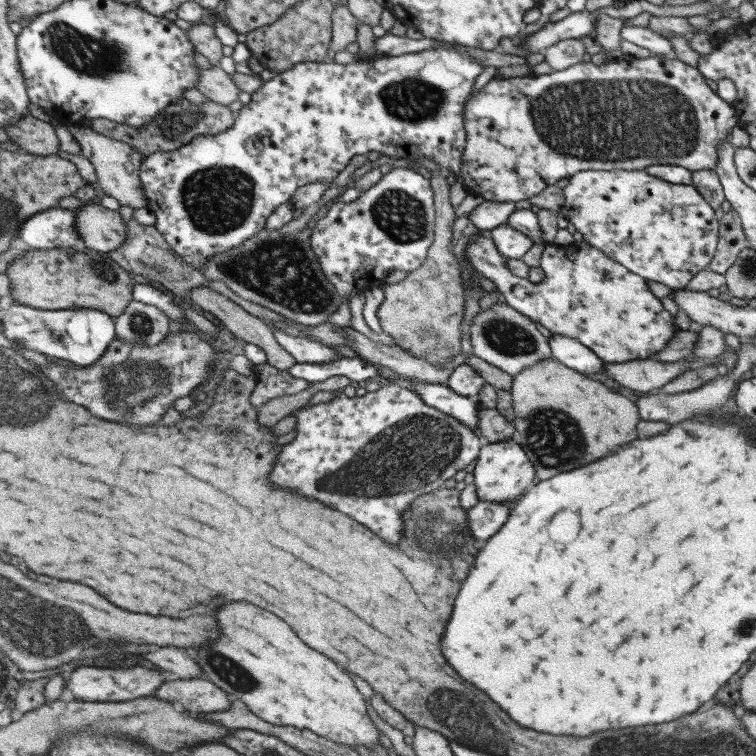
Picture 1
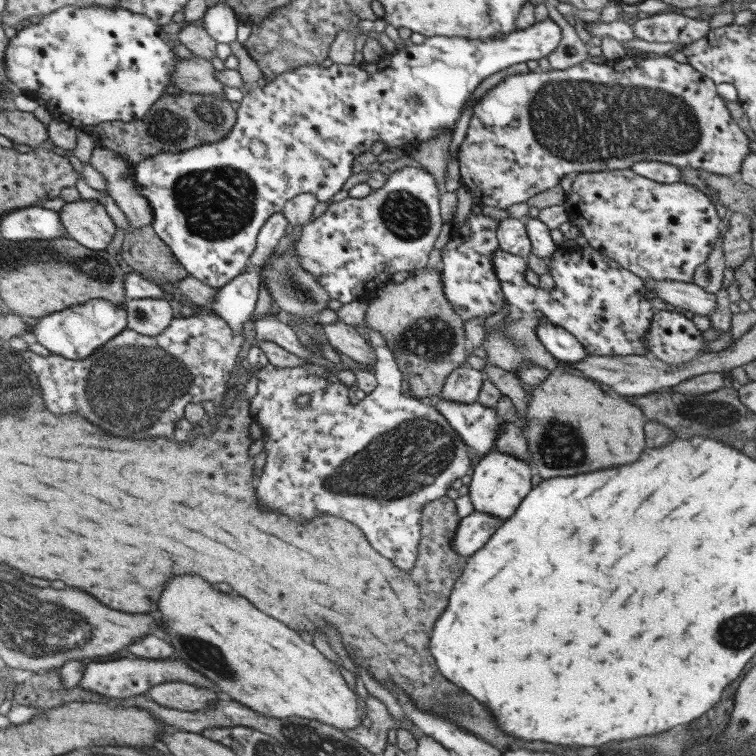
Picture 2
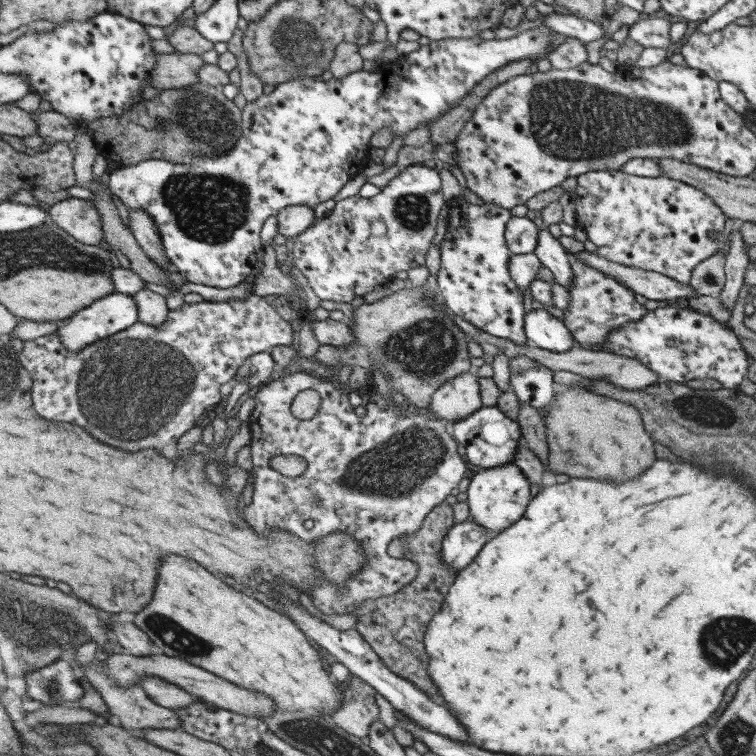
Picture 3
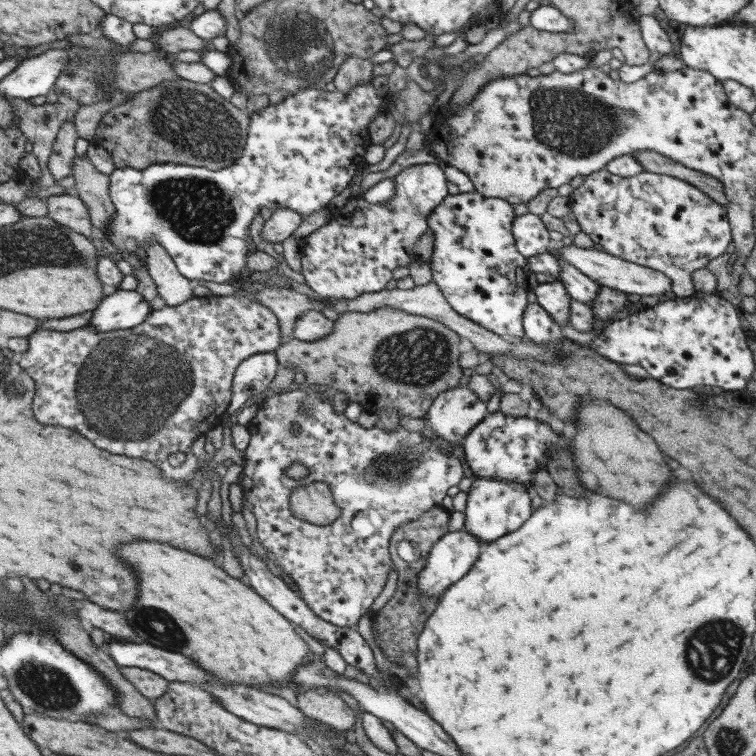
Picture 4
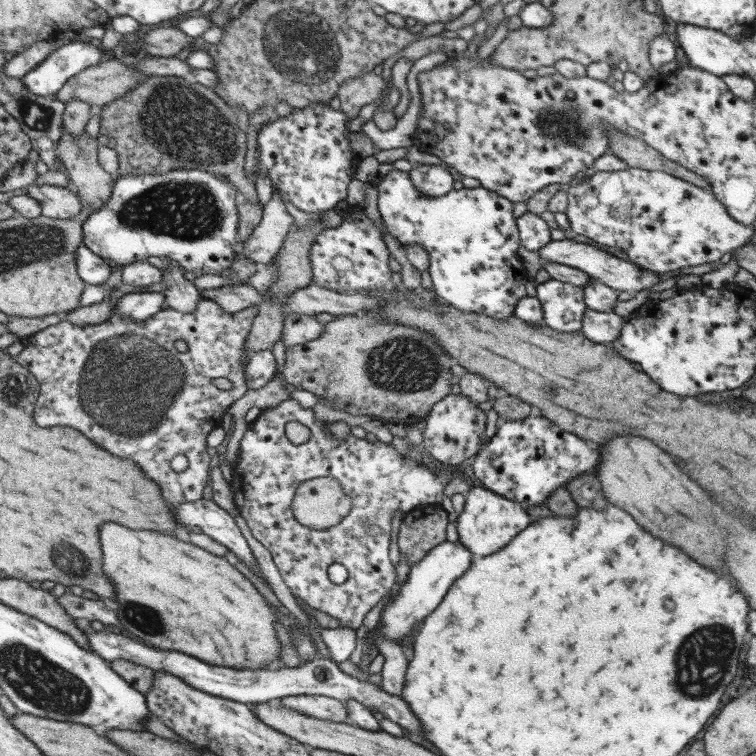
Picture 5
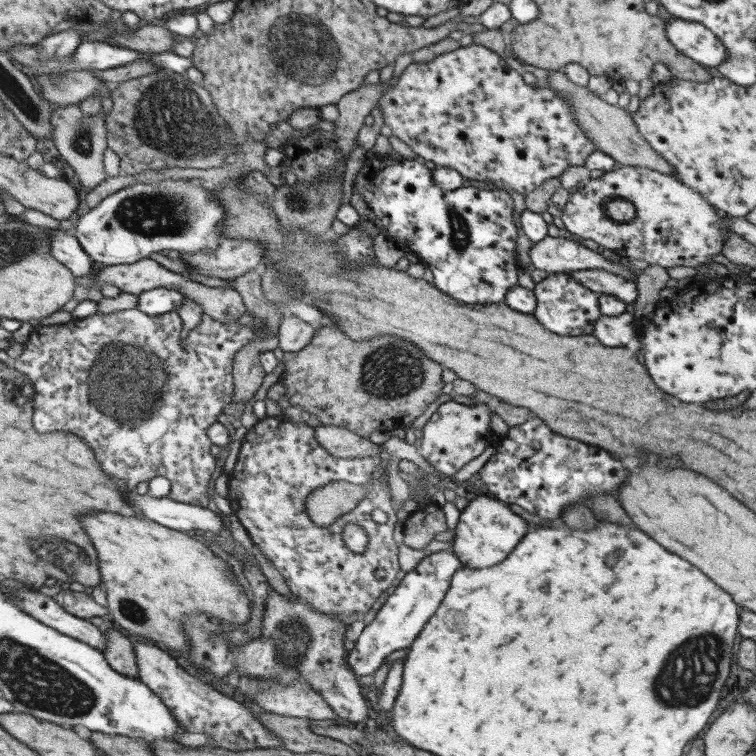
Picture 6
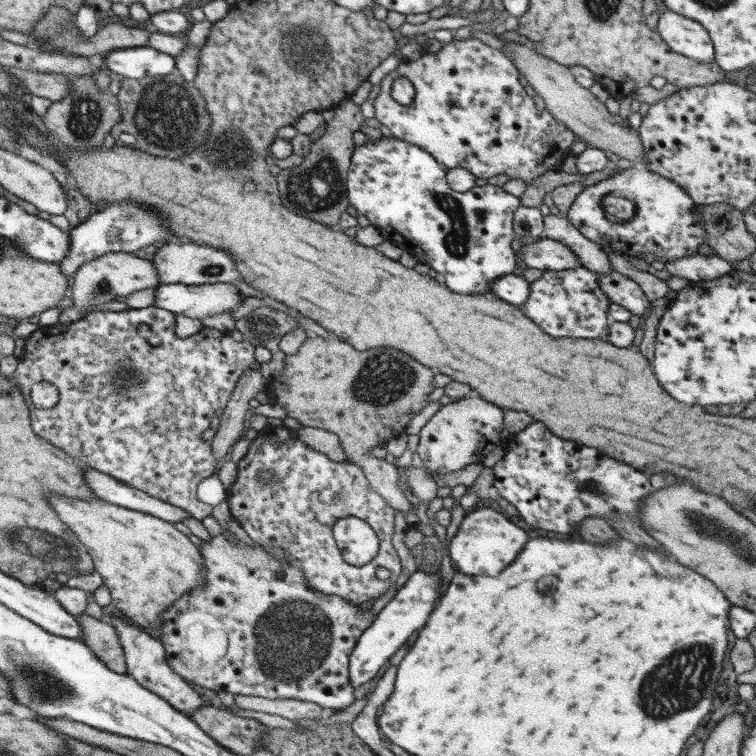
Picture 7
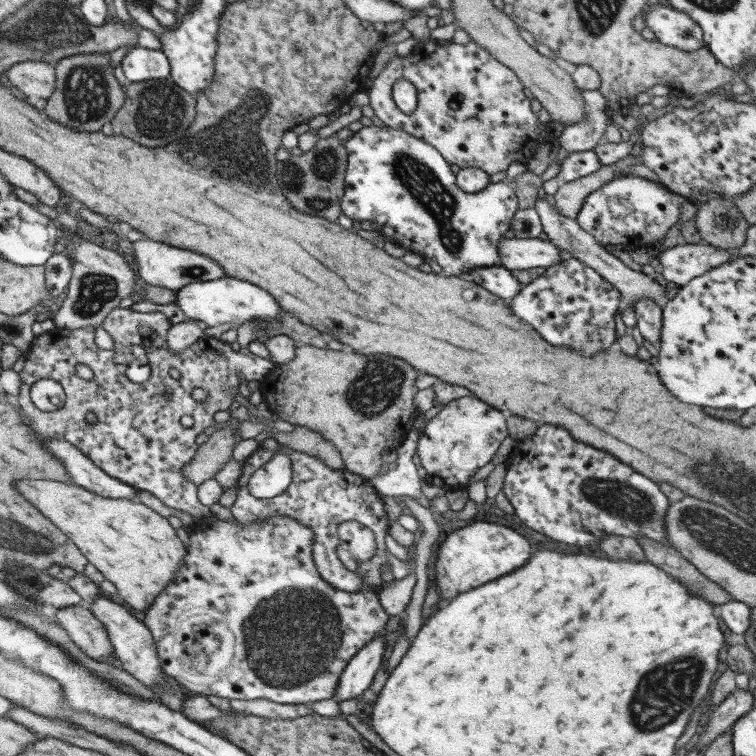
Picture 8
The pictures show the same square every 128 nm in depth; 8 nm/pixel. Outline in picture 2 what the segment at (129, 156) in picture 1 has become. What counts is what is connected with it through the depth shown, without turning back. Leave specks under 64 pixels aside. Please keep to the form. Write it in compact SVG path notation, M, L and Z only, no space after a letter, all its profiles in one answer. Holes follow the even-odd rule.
M96 142L90 164L108 181L106 192L124 212L131 228L153 222L151 203L135 189L134 163Z

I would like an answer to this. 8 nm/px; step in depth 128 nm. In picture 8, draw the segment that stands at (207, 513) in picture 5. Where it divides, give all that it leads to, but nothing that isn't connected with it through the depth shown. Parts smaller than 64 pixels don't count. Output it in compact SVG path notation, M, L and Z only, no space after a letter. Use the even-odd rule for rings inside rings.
M56 438L56 440L43 440L43 442L47 450L50 450L66 467L74 483L105 497L138 501L133 486L108 476L79 448L70 444L66 439Z

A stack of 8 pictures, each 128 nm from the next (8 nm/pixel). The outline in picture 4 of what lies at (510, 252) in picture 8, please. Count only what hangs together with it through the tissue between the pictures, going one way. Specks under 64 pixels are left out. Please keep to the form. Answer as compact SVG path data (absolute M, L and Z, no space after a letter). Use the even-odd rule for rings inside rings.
M574 243L569 246L559 244L556 246L555 254L563 258L568 264L575 266L582 274L588 275L599 285L616 288L622 292L626 292L628 295L637 294L640 297L660 297L660 295L672 288L671 280L663 272L622 260L594 247L580 248L574 245Z

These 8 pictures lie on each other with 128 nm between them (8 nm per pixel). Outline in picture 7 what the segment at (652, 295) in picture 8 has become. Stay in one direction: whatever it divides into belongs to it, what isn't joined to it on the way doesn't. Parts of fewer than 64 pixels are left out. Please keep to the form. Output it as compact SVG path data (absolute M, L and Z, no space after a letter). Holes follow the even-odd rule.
M550 213L543 217L543 234L543 238L565 244L588 270L597 274L614 271L608 259L608 250L584 236L565 215L559 217Z

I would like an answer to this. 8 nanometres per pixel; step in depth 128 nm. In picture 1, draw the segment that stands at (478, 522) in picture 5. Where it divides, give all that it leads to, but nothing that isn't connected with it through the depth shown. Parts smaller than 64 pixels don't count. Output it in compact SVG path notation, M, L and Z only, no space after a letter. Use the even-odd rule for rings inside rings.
M506 439L479 450L472 474L480 502L512 503L534 485L535 468L524 449L514 439Z

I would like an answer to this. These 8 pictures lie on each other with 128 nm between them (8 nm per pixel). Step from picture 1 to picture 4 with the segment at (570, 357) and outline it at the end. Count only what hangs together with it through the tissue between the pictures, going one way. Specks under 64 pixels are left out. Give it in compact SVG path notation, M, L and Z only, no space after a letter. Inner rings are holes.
M537 303L528 304L523 314L523 330L526 339L548 348L555 348L565 337L560 325L554 323L550 314Z

